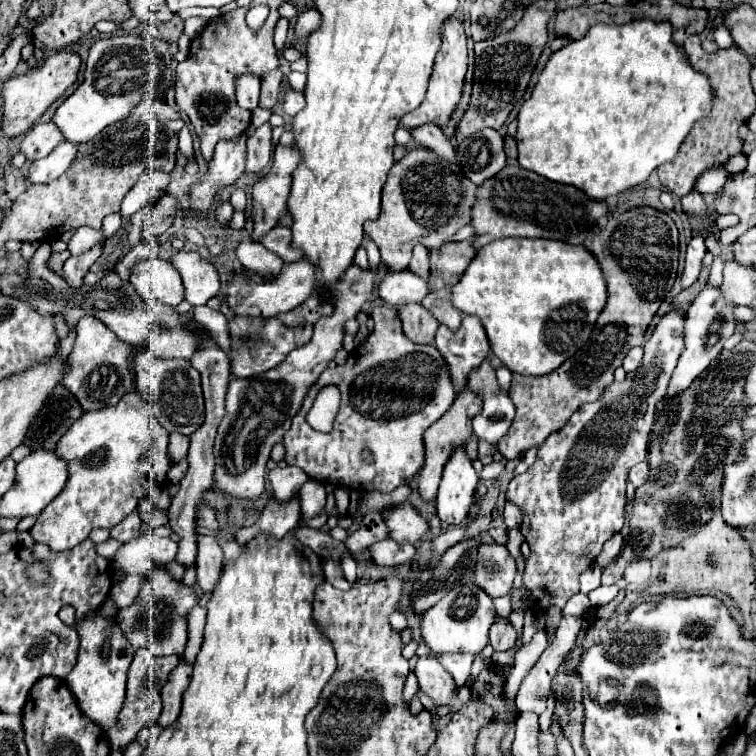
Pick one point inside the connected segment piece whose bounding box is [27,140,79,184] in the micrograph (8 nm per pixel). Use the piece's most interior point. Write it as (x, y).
(42, 171)

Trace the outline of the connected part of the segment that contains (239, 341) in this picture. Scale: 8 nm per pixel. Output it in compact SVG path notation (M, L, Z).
M235 316L229 322L231 332L231 352L229 358L233 362L233 376L239 378L251 378L257 374L263 374L275 366L279 366L285 356L307 344L313 336L313 326L285 326L279 318L241 318Z

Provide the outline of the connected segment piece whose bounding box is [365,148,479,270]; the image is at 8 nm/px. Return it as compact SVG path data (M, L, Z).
M415 148L411 150L405 158L393 164L389 170L387 182L383 186L383 202L381 202L381 214L377 220L365 222L365 232L371 236L371 240L377 244L381 252L381 260L391 268L391 270L403 270L409 266L411 260L411 250L417 242L421 242L427 248L439 248L441 244L449 242L459 228L471 224L471 208L475 204L479 186L473 184L457 164L445 162L435 152L427 148Z

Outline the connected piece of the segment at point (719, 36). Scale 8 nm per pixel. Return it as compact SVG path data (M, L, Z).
M719 24L719 26L713 30L713 38L715 38L715 42L717 42L719 48L727 48L727 46L733 44L733 38L731 38L731 34L729 34L729 30L727 30L725 24Z

